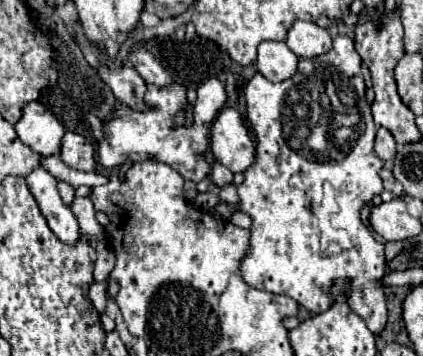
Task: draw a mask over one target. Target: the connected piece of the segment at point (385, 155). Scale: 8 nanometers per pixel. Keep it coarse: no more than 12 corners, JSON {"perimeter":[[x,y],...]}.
{"perimeter":[[378,128],[374,150],[384,162],[396,154],[396,140]]}

